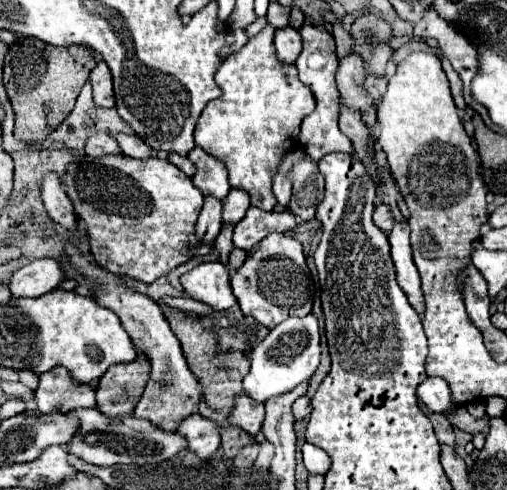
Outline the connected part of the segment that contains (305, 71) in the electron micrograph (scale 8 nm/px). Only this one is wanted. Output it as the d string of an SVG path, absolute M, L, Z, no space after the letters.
M311 23L301 25L299 29L301 37L303 37L303 51L297 57L295 65L299 69L299 79L313 91L315 101L317 101L317 109L307 115L301 123L301 135L299 135L299 143L305 149L305 153L318 162L323 155L333 153L333 151L341 151L341 153L353 153L351 141L339 131L337 119L339 119L339 91L335 85L335 73L337 73L337 55L335 55L335 39L331 33L317 29Z

